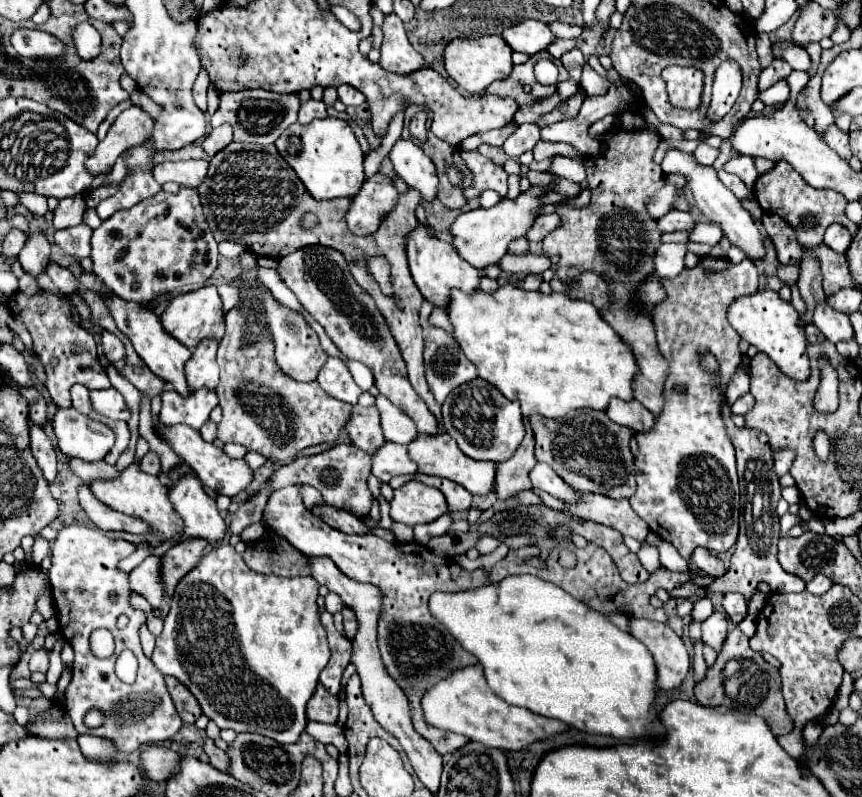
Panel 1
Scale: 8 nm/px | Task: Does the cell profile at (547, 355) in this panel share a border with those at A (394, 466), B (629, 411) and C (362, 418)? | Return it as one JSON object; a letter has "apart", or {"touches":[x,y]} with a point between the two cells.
{"A":"apart","B":{"touches":[619,398]},"C":"apart"}

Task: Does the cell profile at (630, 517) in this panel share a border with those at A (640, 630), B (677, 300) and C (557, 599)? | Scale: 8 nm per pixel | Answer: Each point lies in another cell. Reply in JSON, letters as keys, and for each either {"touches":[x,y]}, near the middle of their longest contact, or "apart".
{"A":"apart","B":{"touches":[638,514]},"C":"apart"}

